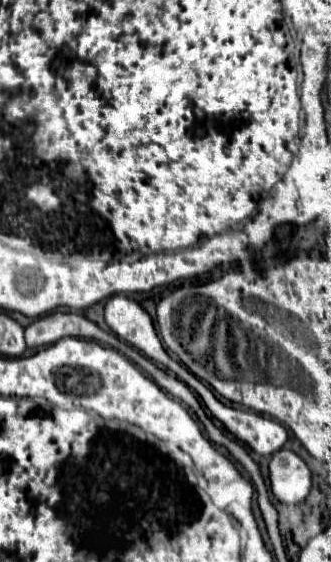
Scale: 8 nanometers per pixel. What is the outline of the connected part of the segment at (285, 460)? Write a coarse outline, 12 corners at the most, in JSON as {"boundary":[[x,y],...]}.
{"boundary":[[291,450],[269,464],[273,496],[301,504],[311,470]]}

